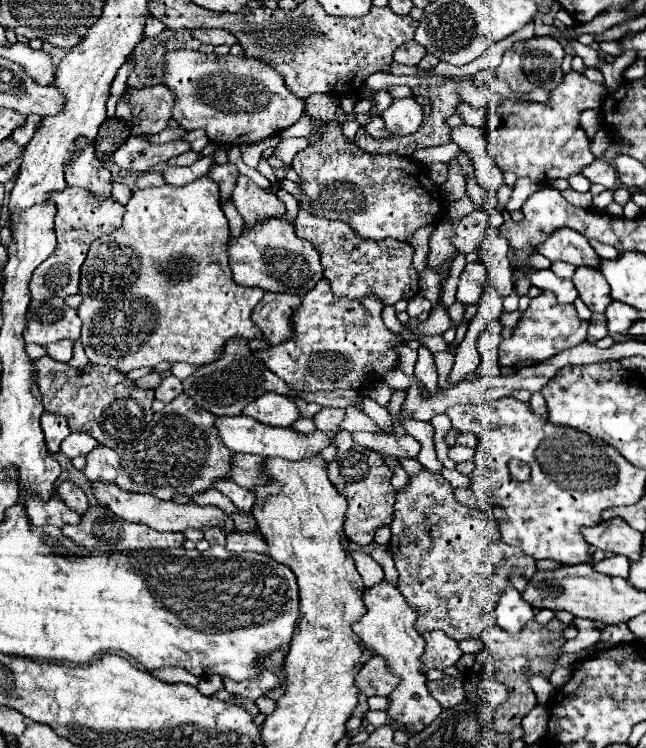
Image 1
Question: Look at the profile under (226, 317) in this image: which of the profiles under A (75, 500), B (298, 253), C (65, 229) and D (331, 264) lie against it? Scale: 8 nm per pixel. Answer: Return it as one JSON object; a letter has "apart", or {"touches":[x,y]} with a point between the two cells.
{"A":"apart","B":{"touches":[231,272]},"C":{"touches":[92,242]},"D":"apart"}

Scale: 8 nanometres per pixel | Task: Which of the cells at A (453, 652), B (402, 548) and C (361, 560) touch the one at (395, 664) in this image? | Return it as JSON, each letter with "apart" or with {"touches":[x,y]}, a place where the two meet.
{"A":{"touches":[422,654]},"B":{"touches":[410,607]},"C":{"touches":[375,585]}}

